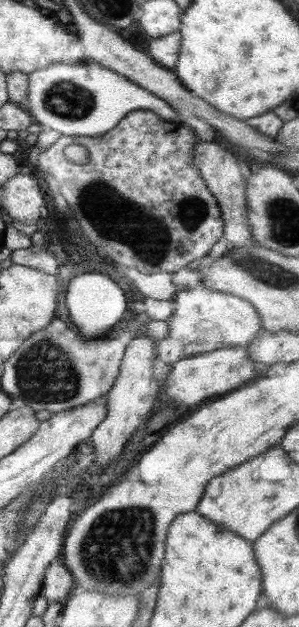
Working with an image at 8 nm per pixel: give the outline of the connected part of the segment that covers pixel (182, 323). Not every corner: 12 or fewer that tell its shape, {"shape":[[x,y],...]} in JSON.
{"shape":[[199,285],[173,300],[156,361],[245,348],[252,303]]}

